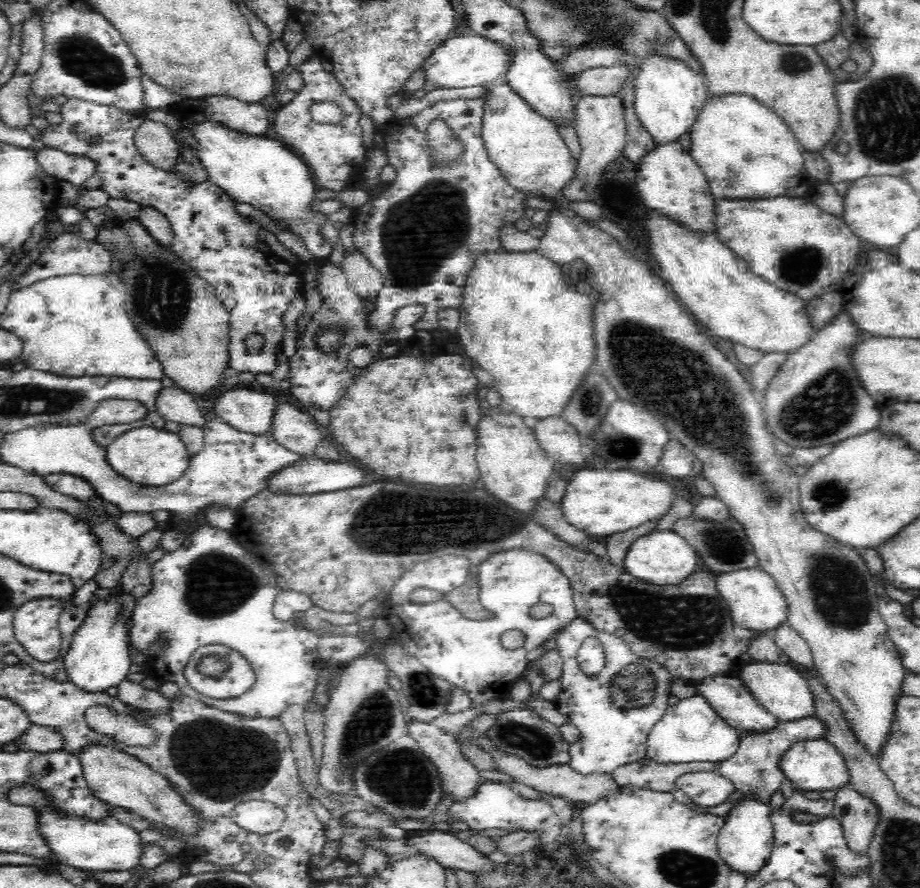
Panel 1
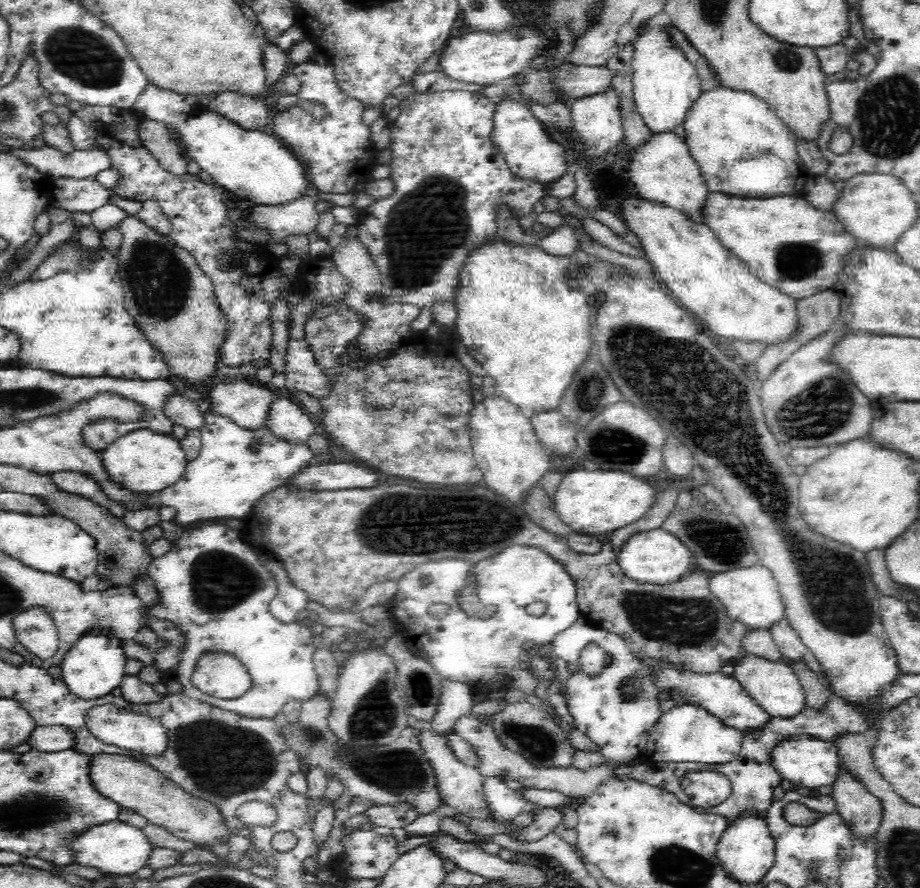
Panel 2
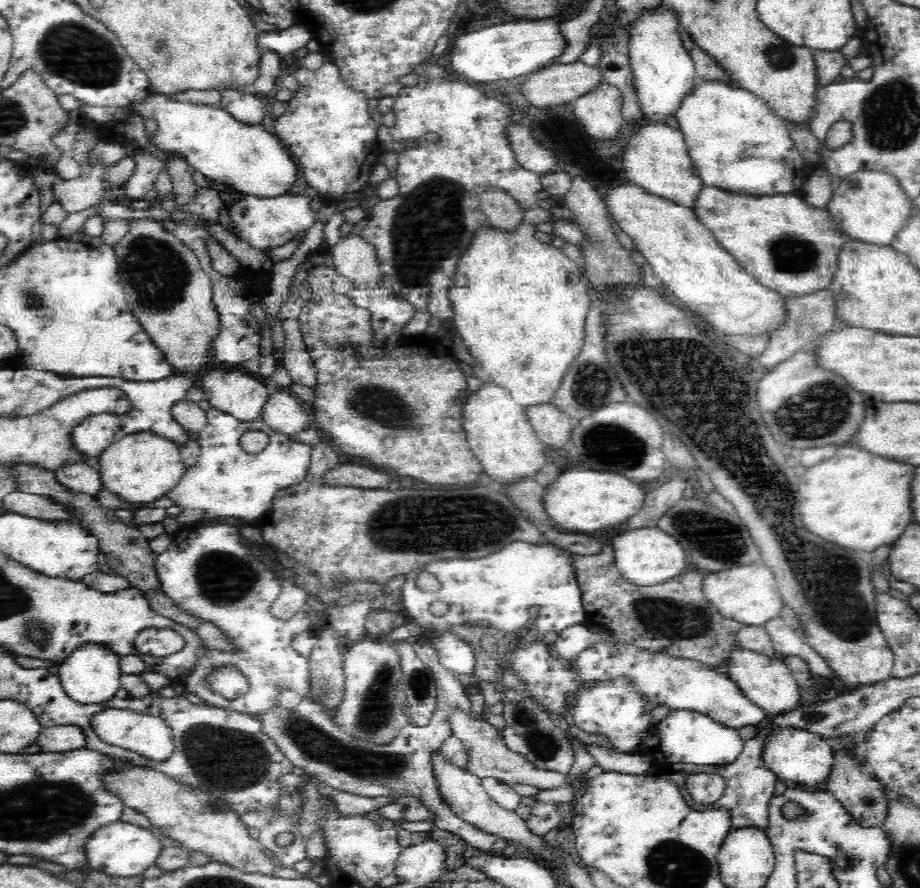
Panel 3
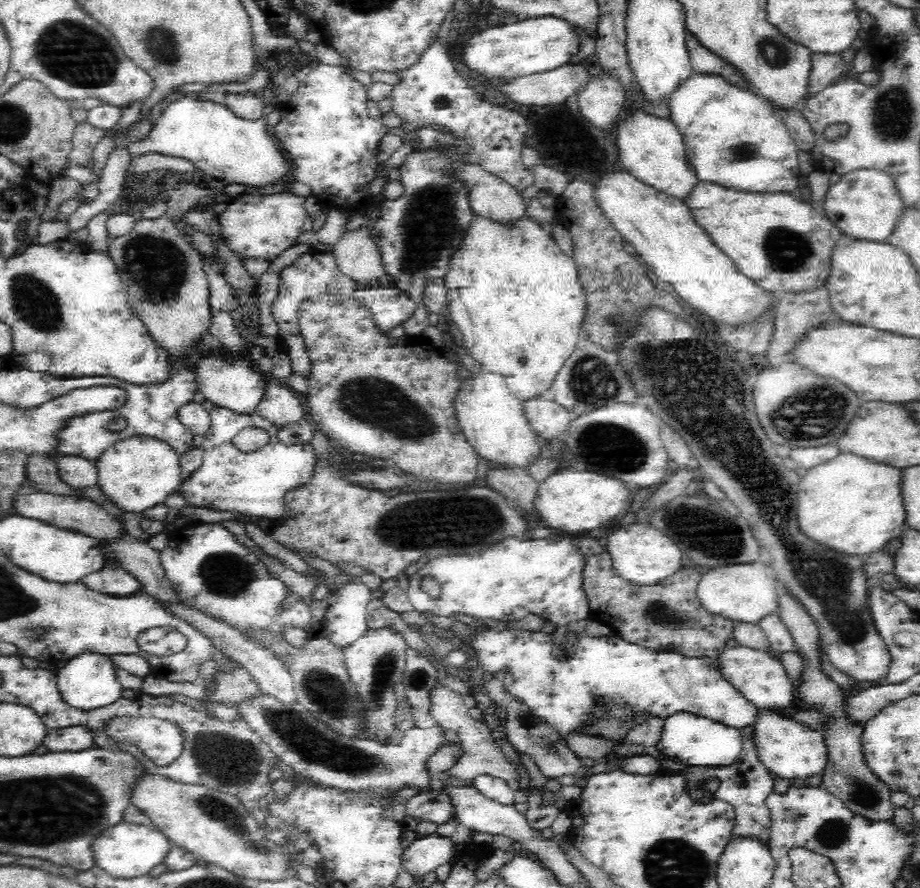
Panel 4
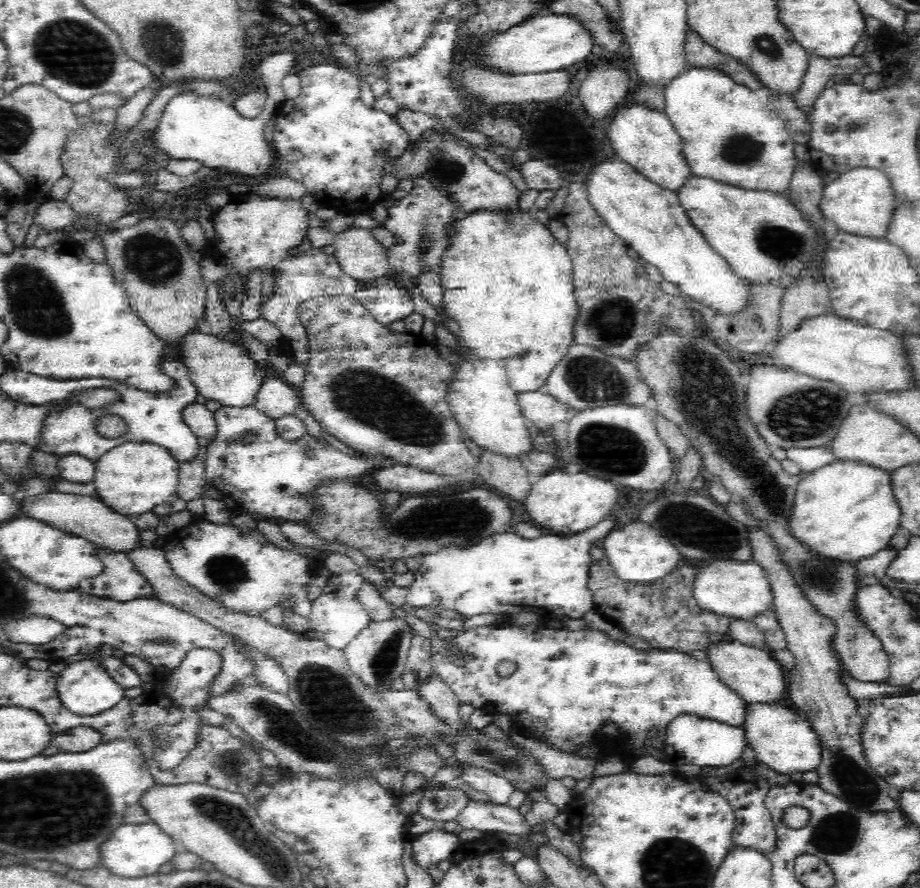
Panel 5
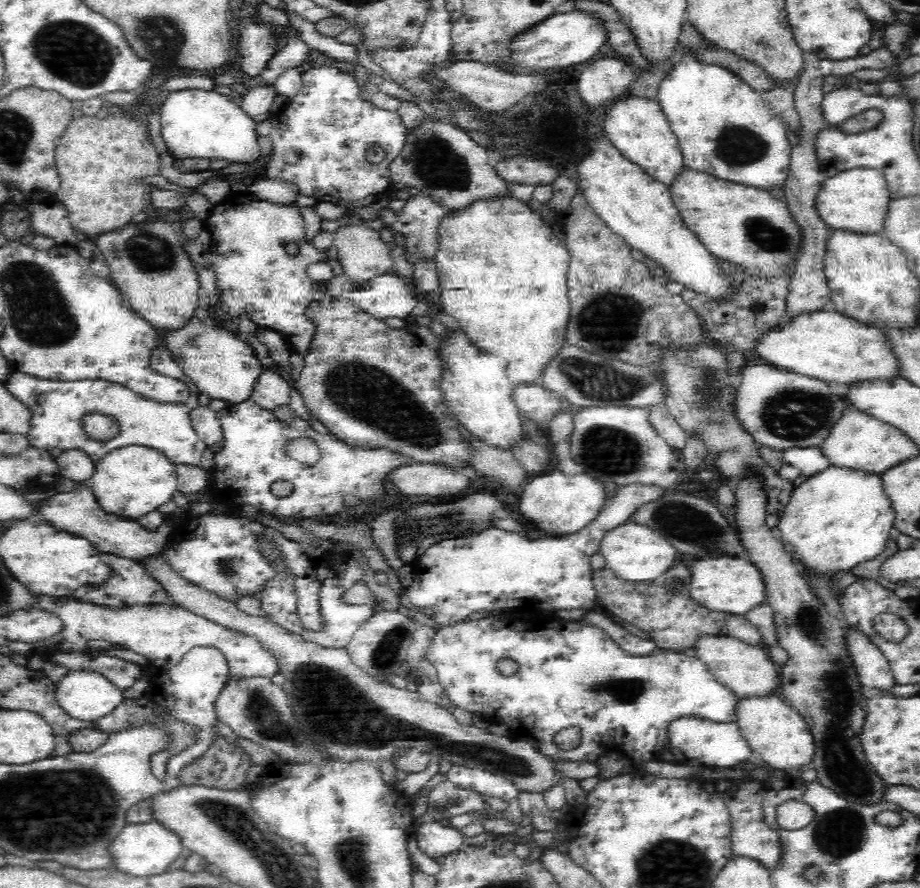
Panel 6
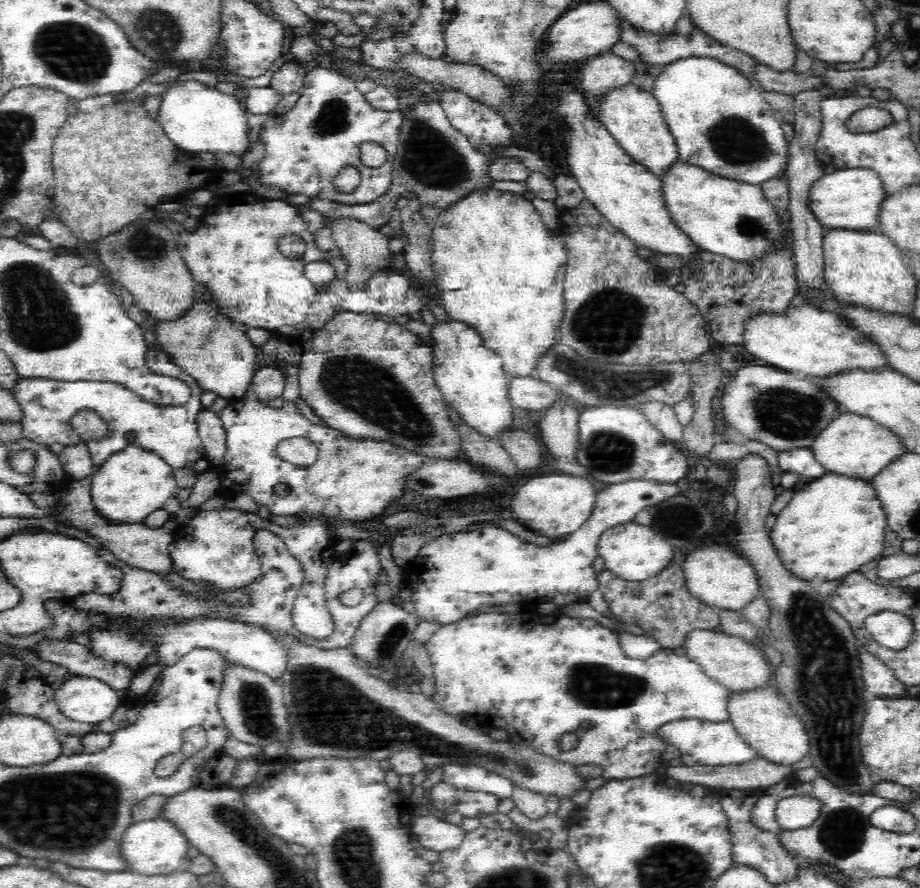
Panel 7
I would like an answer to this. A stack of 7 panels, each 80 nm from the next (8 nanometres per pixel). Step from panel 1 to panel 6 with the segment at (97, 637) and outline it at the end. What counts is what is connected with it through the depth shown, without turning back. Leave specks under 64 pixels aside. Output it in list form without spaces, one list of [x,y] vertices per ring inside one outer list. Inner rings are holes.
[[[93,670],[68,671],[56,687],[55,697],[62,710],[84,722],[108,716],[124,700],[122,690]]]

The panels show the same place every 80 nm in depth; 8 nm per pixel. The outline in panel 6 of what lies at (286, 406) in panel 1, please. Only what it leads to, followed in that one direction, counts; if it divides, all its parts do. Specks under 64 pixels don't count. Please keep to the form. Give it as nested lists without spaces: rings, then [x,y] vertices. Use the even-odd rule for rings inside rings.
[[[276,366],[263,368],[253,386],[250,398],[261,407],[274,410],[287,404],[291,381]]]

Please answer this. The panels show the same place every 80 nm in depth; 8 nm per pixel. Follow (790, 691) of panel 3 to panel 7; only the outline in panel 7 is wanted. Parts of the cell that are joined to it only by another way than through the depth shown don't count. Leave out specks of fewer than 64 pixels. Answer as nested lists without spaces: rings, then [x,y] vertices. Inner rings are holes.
[[[689,630],[683,636],[684,656],[695,662],[704,674],[725,686],[731,692],[752,690],[771,683],[770,665],[765,661],[760,651],[755,650],[750,643],[737,636],[727,635],[721,630]]]

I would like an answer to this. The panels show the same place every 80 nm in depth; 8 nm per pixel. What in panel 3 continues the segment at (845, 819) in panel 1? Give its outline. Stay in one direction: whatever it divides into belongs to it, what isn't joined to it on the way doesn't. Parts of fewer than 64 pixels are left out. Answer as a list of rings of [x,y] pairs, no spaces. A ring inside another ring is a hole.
[[[853,736],[833,742],[833,761],[825,780],[828,784],[827,792],[842,802],[848,813],[858,819],[860,825],[865,827],[882,825],[886,816],[888,816],[890,795],[886,791],[885,785],[867,768],[866,762],[858,758],[853,743]]]

